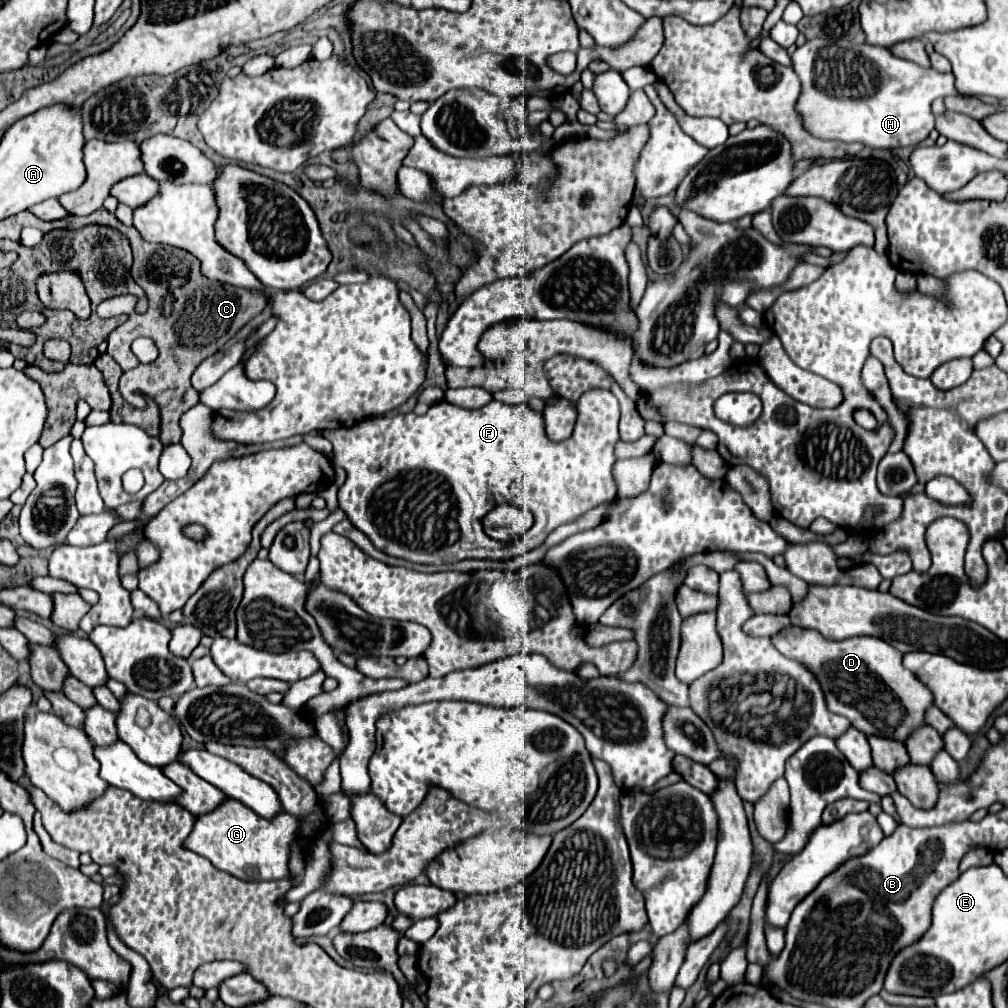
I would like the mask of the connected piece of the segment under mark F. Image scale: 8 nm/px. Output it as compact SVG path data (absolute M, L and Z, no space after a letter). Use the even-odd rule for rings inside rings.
M591 390L587 394L581 396L579 400L579 414L577 414L577 424L573 430L573 436L565 442L549 442L549 438L545 436L545 426L543 426L543 416L537 414L535 410L529 408L529 404L519 404L519 406L509 406L497 400L491 400L487 406L479 408L479 410L467 410L467 408L459 408L455 404L449 402L439 402L433 404L427 414L417 416L415 412L409 414L397 414L397 416L383 416L383 418L367 418L363 422L357 422L355 426L349 428L337 428L337 430L323 430L321 434L333 444L333 466L339 466L347 472L347 480L345 484L339 488L339 506L345 510L347 518L351 520L351 524L355 528L359 528L361 532L365 532L371 542L375 544L375 548L383 550L389 556L397 556L397 558L405 558L409 562L419 562L419 564L443 564L443 562L455 562L455 560L463 560L463 558L489 558L489 560L505 561L505 558L515 558L521 556L525 552L529 552L540 546L551 530L555 530L561 524L573 522L577 520L581 514L613 500L617 496L617 486L615 486L615 478L613 478L613 466L617 462L615 458L615 444L619 442L618 424L620 420L620 407L618 400L609 390ZM507 502L507 504L515 504L515 506L529 506L529 510L535 516L535 522L531 526L531 530L519 538L517 542L495 542L491 540L481 526L481 518L493 510L497 504Z

